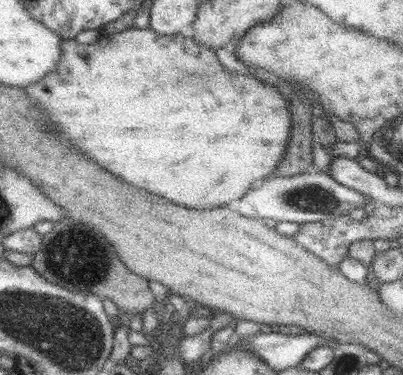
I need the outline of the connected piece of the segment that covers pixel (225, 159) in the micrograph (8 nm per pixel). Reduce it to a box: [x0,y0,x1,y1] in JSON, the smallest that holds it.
[26,26,291,211]

